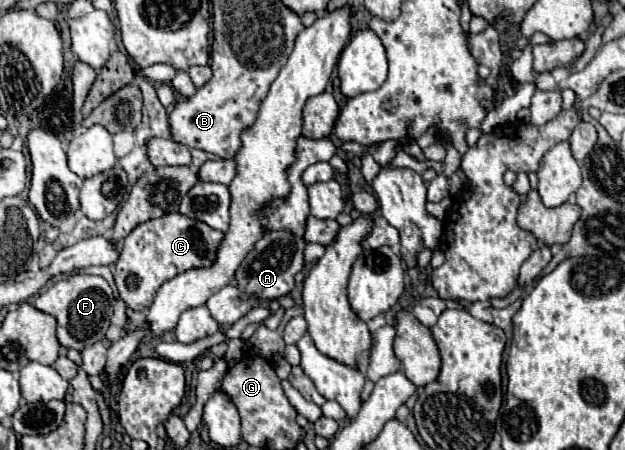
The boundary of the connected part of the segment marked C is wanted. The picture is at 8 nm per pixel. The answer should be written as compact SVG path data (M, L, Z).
M166 213L160 219L140 223L124 239L122 253L116 263L114 279L120 297L126 301L130 309L146 311L152 305L156 291L162 287L162 283L188 269L210 267L216 261L216 253L222 239L224 239L222 231L216 231L206 223L190 219L182 213Z

